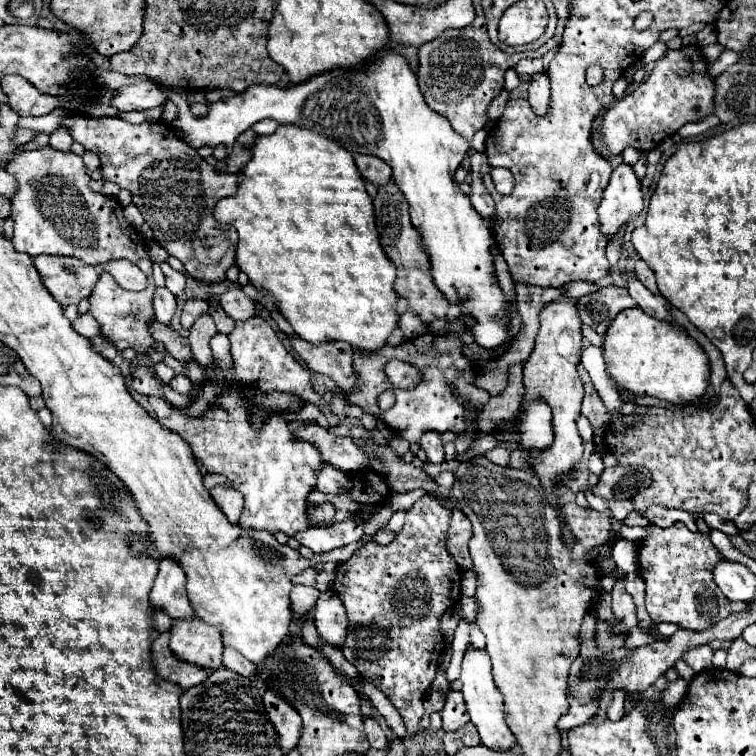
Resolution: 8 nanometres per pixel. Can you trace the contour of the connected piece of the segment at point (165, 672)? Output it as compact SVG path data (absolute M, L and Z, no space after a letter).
M167 631L161 633L153 641L151 653L153 653L153 663L155 663L157 673L161 677L165 677L167 681L175 681L183 689L191 689L191 687L203 683L209 677L209 673L213 671L213 669L205 669L205 667L199 667L195 663L187 663L187 661L179 659L169 649L169 633Z

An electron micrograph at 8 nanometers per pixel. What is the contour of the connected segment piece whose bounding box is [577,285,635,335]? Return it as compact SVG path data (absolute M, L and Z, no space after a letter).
M615 285L597 289L595 293L585 295L577 301L577 311L581 321L593 327L599 335L605 335L617 313L629 307L635 307L635 301L631 301L627 289Z

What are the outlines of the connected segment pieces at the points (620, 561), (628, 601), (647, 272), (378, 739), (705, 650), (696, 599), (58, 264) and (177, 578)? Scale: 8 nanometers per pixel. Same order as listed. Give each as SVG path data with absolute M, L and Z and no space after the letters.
M623 537L617 539L617 543L613 547L613 559L615 559L615 565L623 573L637 571L637 545L623 539Z
M617 577L615 579L615 587L611 591L611 599L613 599L613 613L615 617L623 623L621 629L615 629L613 623L609 623L609 629L613 633L623 633L623 631L631 631L633 627L637 627L637 607L633 597L625 591L625 577Z
M637 259L635 261L635 277L653 293L653 295L661 295L659 289L657 289L657 281L655 281L655 273L651 271L651 267L643 261L643 259Z
M365 717L363 725L365 725L365 733L367 733L367 739L369 739L371 747L373 749L385 749L387 747L387 735L381 729L379 721L375 717Z
M701 645L691 649L689 653L683 655L683 659L699 673L699 671L707 671L711 667L711 659L713 659L713 649L709 645Z
M679 521L671 527L659 527L655 523L649 523L645 531L647 535L643 539L643 545L639 545L639 575L647 585L645 607L653 623L667 621L677 623L683 629L703 631L725 619L727 615L747 609L747 603L729 601L713 581L713 567L723 561L723 557L713 547L709 535L691 531Z
M39 255L33 259L33 263L49 293L63 307L79 305L83 297L89 297L101 273L99 267L91 267L77 257Z
M163 557L159 575L151 589L153 605L157 609L163 609L173 619L191 617L193 609L191 609L191 603L187 597L185 583L187 583L187 575L185 575L183 567L175 559Z

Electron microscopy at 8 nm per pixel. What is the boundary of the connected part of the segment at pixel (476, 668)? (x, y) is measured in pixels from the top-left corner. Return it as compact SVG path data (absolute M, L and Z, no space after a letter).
M473 645L467 647L465 657L463 657L463 665L461 665L461 683L463 683L463 697L465 697L465 705L467 705L467 713L471 717L471 721L477 725L479 735L481 735L481 743L489 745L489 749L493 751L505 751L509 747L515 745L515 737L511 733L511 729L505 723L505 713L503 713L503 697L499 693L499 689L493 683L493 675L491 675L491 661L487 657L485 649L477 649Z

